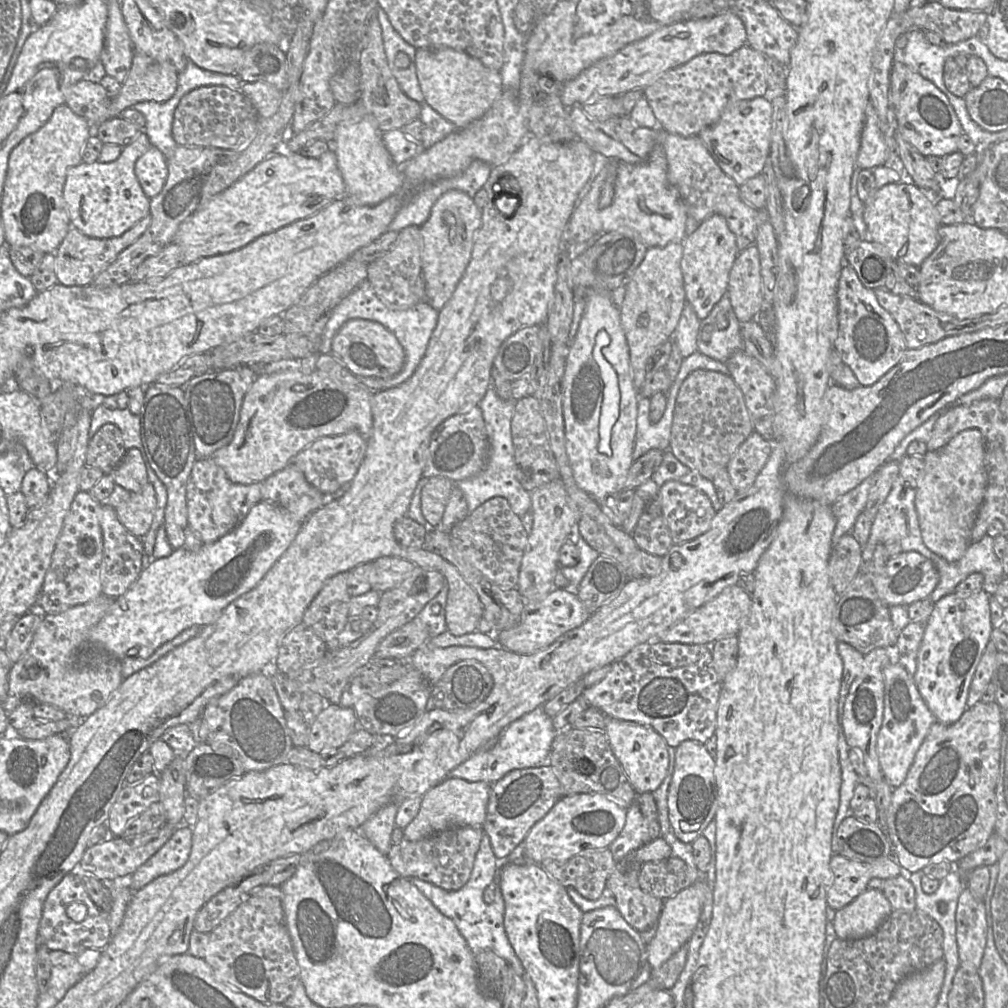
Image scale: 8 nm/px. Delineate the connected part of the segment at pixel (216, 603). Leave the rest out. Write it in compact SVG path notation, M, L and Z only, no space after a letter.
M266 501L253 506L234 530L213 543L203 544L198 551L185 547L174 549L165 558L147 564L136 581L96 624L92 640L121 662L126 657L150 657L161 645L193 626L213 623L236 598L255 587L287 550L307 519L295 516L282 507Z

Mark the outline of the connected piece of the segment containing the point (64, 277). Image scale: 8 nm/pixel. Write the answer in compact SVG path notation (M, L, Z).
M147 215L122 235L111 238L90 237L78 229L71 227L53 253L55 257L55 274L58 283L65 286L84 286L91 284L116 259L121 251L135 242L145 232L150 222L151 218Z

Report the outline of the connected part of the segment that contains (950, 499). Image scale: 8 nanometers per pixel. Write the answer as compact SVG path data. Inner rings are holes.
M967 429L954 436L945 446L924 455L925 467L919 486L915 489L915 508L921 536L926 547L947 562L961 559L971 544L971 534L983 503L988 477L985 446L978 429Z

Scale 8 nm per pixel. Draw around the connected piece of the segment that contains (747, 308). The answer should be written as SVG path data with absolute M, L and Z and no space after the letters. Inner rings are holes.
M755 245L738 253L730 271L726 294L740 323L754 320L765 308L760 257Z

